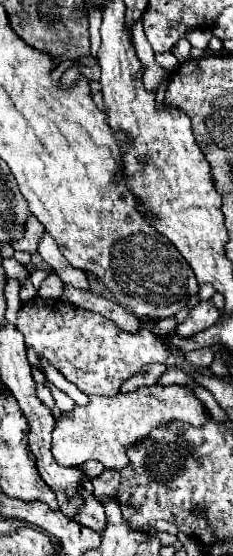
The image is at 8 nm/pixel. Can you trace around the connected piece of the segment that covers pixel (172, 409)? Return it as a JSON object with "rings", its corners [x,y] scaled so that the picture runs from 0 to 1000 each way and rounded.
{"rings":[[[601,694],[575,705],[515,705],[498,712],[386,712],[378,730],[318,730],[300,741],[266,741],[258,752],[240,752],[232,781],[223,781],[223,820],[258,838],[343,838],[378,827],[421,827],[446,835],[446,842],[524,842],[541,838],[549,824],[532,806],[592,795],[601,788],[627,788],[627,781],[670,770],[704,766],[730,755],[781,755],[824,766],[867,766],[893,759],[893,741],[867,730],[867,723],[798,698],[781,694]]]}

